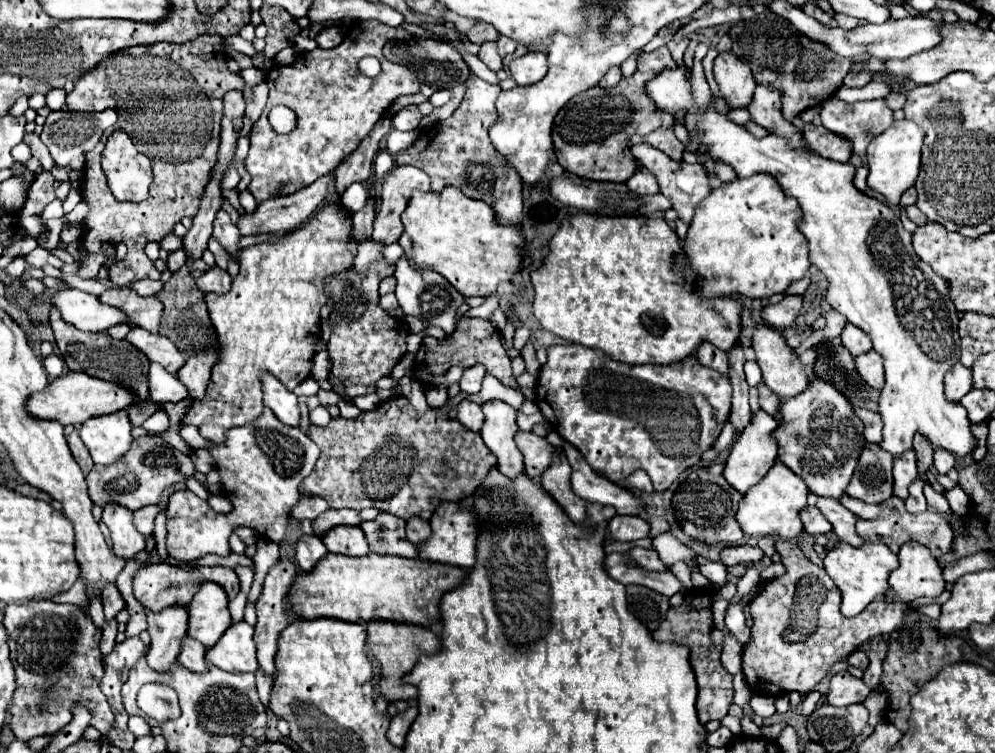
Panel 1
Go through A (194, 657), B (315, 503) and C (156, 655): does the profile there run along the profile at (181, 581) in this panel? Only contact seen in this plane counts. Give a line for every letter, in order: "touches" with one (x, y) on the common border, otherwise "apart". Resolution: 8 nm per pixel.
A: apart
B: apart
C: touches (164, 608)

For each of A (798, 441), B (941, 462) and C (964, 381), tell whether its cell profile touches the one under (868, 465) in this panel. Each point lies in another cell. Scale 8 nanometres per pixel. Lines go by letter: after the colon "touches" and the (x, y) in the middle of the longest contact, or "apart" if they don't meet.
A: touches (855, 467)
B: apart
C: apart

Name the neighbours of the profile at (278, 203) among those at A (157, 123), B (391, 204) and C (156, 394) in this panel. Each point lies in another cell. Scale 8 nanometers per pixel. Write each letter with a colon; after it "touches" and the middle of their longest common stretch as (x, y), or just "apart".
A: apart
B: apart
C: apart

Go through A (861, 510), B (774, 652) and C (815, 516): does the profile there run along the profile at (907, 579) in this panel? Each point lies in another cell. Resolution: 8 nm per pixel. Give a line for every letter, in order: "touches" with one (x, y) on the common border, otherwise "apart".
A: apart
B: touches (903, 601)
C: apart

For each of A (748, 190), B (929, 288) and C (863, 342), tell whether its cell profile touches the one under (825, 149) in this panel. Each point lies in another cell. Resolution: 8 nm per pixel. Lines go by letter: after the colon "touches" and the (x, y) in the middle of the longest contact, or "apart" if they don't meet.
A: apart
B: touches (827, 157)
C: apart

